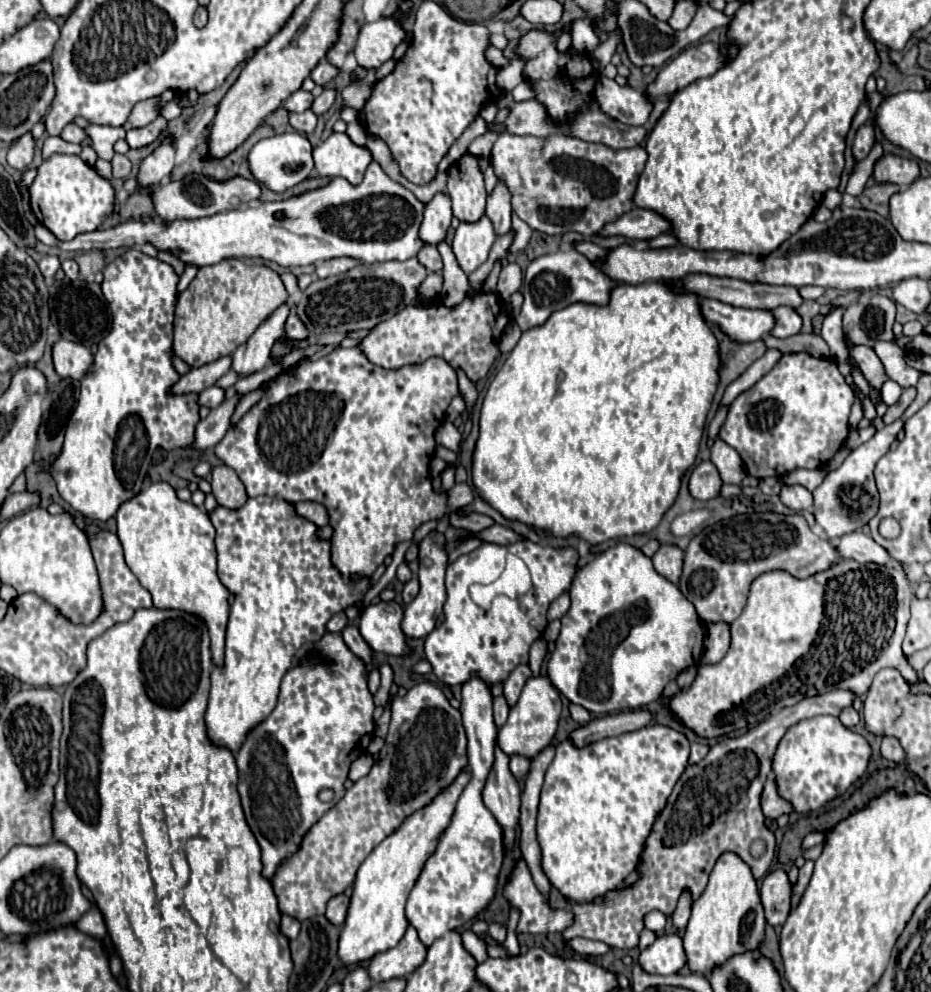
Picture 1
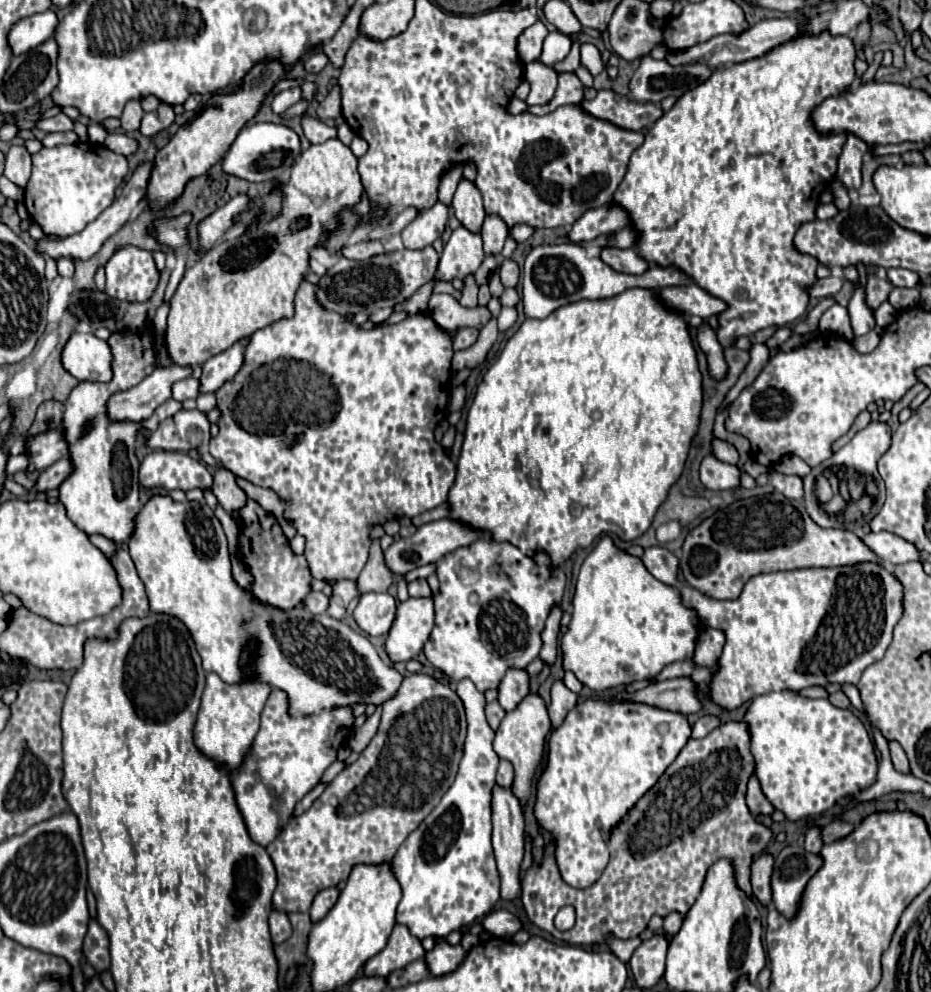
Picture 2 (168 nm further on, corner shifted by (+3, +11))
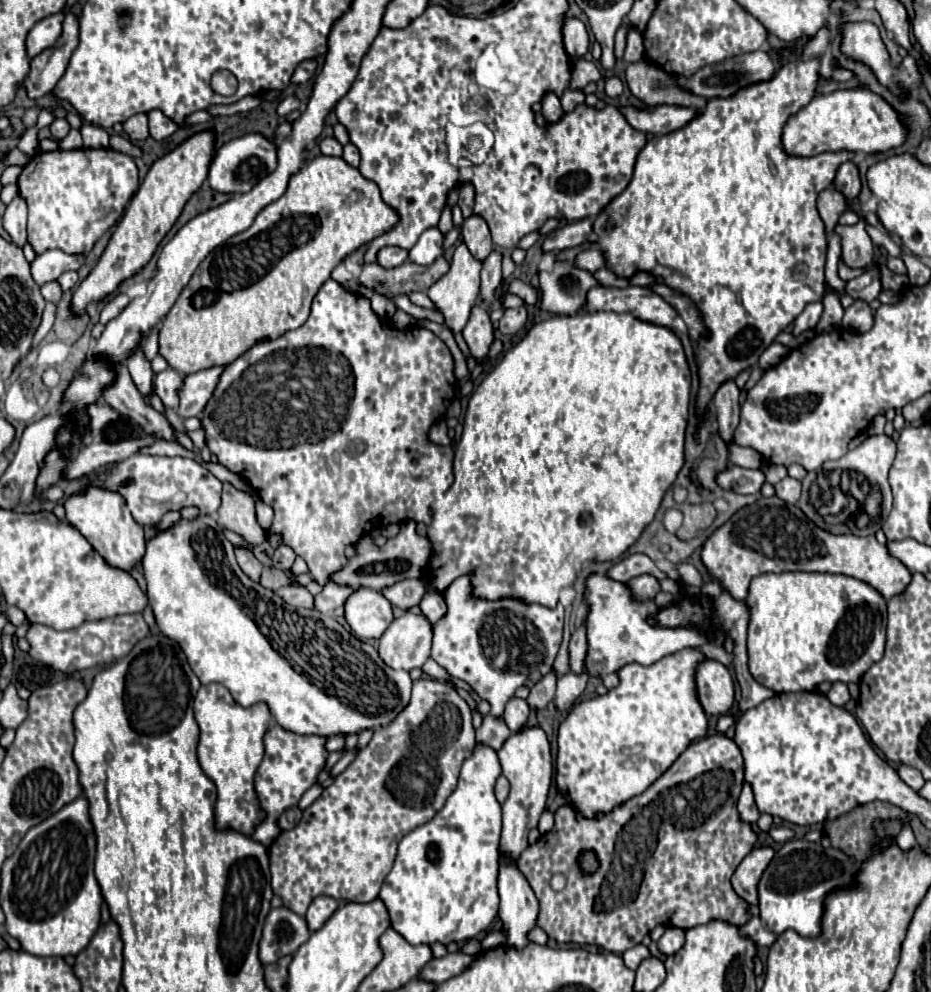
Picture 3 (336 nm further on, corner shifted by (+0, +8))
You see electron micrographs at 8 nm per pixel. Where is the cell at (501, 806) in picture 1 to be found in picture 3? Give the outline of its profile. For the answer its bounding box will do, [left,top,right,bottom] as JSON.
[500,855,538,947]

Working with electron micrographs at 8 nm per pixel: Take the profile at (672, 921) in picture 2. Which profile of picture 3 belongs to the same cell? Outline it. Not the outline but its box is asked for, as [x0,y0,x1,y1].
[658,927,684,955]

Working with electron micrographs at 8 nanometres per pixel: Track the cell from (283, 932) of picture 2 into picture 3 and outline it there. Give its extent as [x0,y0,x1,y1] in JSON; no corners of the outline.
[260,907,310,965]

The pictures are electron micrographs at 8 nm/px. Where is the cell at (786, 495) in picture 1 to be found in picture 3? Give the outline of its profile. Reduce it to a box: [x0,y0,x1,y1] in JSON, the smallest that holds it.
[774,477,802,503]

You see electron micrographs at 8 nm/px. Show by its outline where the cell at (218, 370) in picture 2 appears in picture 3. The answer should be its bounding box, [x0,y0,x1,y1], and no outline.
[178,365,224,417]

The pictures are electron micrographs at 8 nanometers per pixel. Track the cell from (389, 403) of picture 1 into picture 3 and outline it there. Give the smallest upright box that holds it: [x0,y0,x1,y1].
[202,279,456,585]

